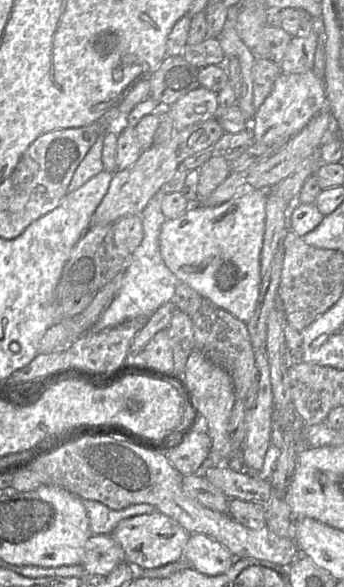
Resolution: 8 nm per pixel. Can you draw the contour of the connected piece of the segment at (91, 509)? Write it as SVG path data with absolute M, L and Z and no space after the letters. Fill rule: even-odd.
M82 500L82 503L87 513L89 530L92 535L110 535L120 521L156 512L155 508L148 504L137 504L122 510L112 510L97 501Z

